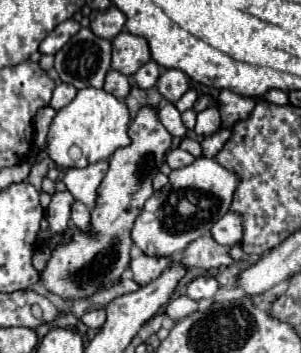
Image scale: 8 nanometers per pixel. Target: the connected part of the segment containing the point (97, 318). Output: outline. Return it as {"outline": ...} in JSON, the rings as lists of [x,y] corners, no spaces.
{"outline":[[[95,308],[91,312],[87,312],[83,318],[83,324],[87,324],[89,328],[101,328],[105,322],[105,310],[103,308]]]}

